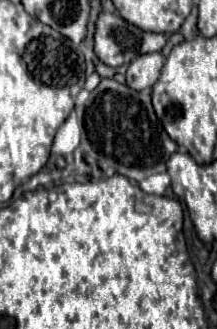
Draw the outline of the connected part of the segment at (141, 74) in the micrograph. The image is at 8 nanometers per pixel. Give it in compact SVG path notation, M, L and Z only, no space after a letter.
M145 53L145 55L135 57L129 63L129 69L125 73L127 85L135 91L153 87L153 83L159 79L163 63L165 63L165 59L161 53Z

